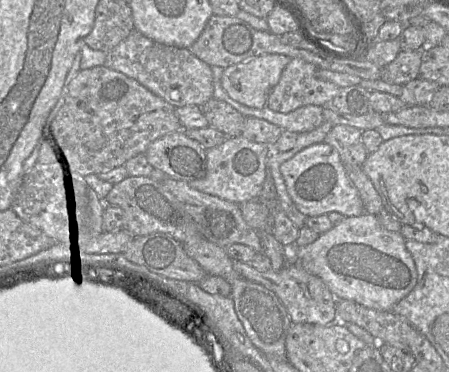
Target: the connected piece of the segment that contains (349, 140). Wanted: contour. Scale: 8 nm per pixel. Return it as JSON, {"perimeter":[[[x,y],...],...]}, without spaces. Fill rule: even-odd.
{"perimeter":[[[336,125],[329,131],[324,142],[338,151],[345,167],[362,167],[368,156],[361,138],[362,132],[353,126]]]}

